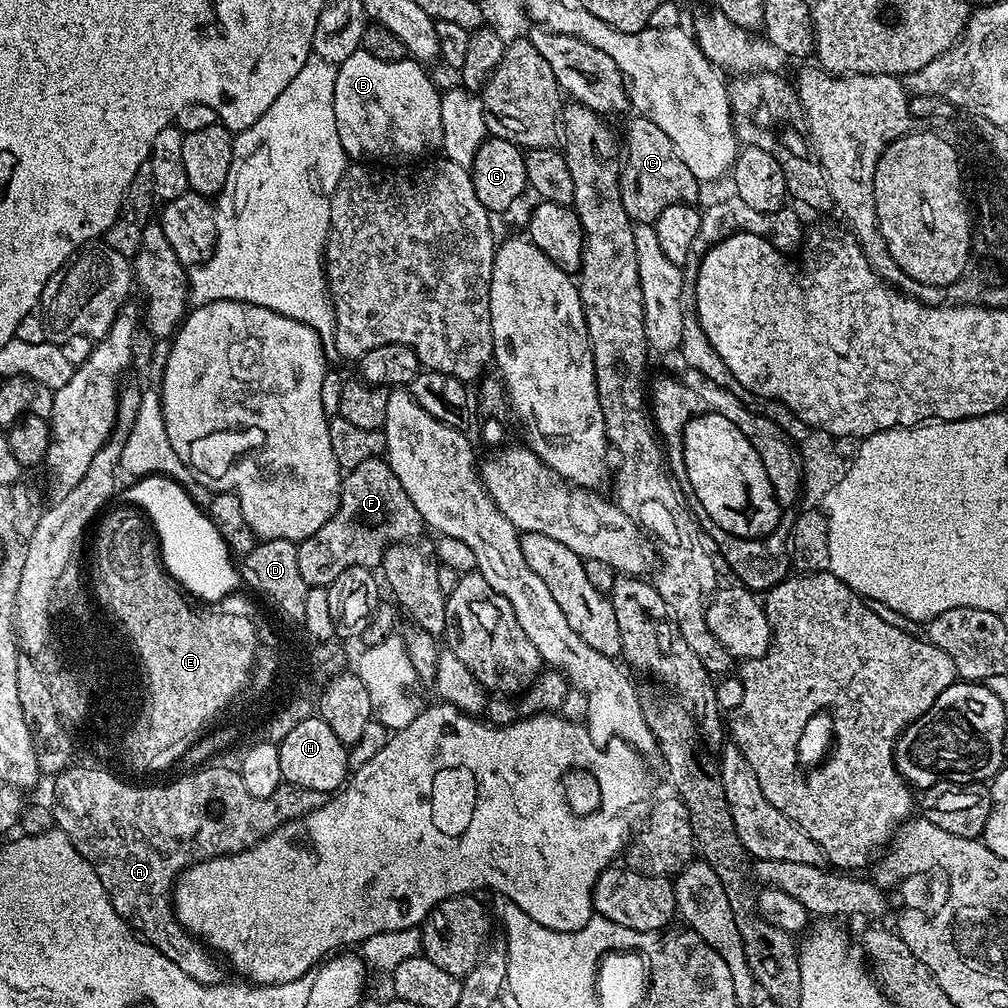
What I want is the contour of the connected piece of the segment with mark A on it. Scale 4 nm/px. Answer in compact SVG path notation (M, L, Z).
M73 766L55 777L56 804L51 805L55 827L65 832L70 842L74 842L80 851L80 856L86 858L90 866L94 866L94 874L98 874L114 910L118 910L121 918L144 943L152 944L162 954L166 954L170 962L175 962L199 984L221 983L225 979L225 969L221 961L206 950L199 940L189 936L188 931L176 920L170 895L176 877L191 864L201 864L204 860L229 856L252 847L288 820L296 820L307 812L321 808L329 798L329 793L306 790L287 782L280 784L278 790L270 794L270 798L254 798L254 794L247 792L235 767L212 767L203 766L191 771L187 775L189 782L186 784L178 780L170 784L152 784L149 788L139 788L136 784L123 784L114 773L107 772L104 768Z

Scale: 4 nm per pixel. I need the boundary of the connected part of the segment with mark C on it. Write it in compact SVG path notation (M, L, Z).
M634 116L626 130L626 150L622 152L620 193L626 214L633 223L651 224L664 207L674 203L697 203L700 181L692 174L662 129L641 116Z

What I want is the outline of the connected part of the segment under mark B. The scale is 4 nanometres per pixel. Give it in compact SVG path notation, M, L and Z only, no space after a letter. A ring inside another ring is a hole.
M363 50L350 54L346 62L342 62L336 69L336 81L334 82L334 122L338 122L338 138L342 138L342 150L352 162L412 162L423 157L427 148L439 149L442 145L442 106L440 98L441 89L436 89L431 78L424 73L425 65L412 58L400 61L382 61L374 58L373 54Z

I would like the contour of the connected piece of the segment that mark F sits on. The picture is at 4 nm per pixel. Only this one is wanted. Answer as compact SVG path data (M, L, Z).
M377 458L354 466L341 479L340 505L335 514L310 538L299 541L298 570L302 578L313 588L323 588L334 582L342 570L360 564L373 570L381 567L388 545L408 542L422 529L418 506L410 500L410 494L402 490L402 482L390 470L387 459Z

